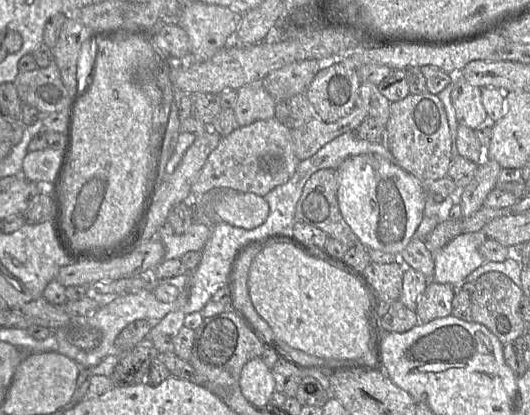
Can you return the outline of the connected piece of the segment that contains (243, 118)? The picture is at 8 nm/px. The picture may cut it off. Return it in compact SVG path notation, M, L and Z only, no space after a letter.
M253 82L237 90L233 108L239 127L275 117L275 101L261 82Z

